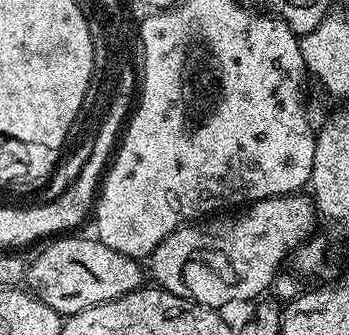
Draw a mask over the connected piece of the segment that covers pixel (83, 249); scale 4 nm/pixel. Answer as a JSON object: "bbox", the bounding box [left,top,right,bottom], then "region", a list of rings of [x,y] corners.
{"bbox":[26,235,146,315],"region":[[[60,235],[49,240],[48,245],[37,255],[26,269],[26,285],[46,307],[61,315],[71,315],[78,311],[86,311],[90,307],[100,305],[103,301],[113,301],[127,293],[141,288],[146,281],[146,269],[135,257],[127,257],[102,243],[95,236],[76,237],[80,235]]]}

